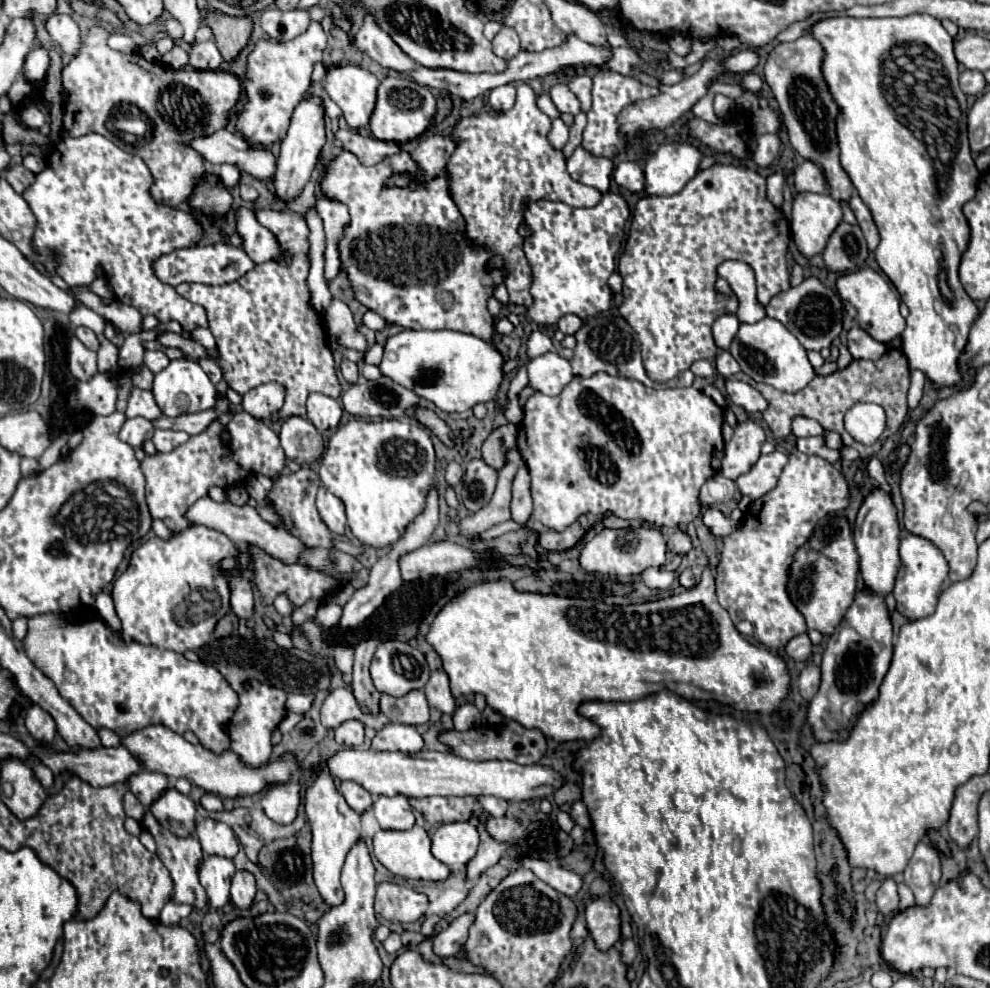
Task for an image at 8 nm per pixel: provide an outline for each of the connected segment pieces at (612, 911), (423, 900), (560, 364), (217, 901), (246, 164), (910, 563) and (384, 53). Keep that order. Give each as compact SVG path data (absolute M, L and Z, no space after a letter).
M607 896L593 898L585 908L585 920L587 930L601 952L609 950L621 938L619 908L611 898Z
M395 882L377 884L375 894L375 912L389 922L409 924L425 916L429 898L415 888L401 886Z
M545 352L527 364L529 386L547 396L557 396L571 380L571 364L557 352Z
M203 854L199 866L199 882L207 892L209 904L213 908L223 908L229 902L229 884L235 872L235 864L223 856Z
M217 130L207 136L197 136L187 142L205 162L219 164L237 164L243 172L253 174L255 178L271 180L275 172L275 158L267 148L251 148L243 136L237 136L227 130Z
M907 534L905 538L901 538L899 556L901 556L901 568L897 572L897 580L893 588L893 594L897 600L897 612L911 622L931 616L937 608L939 596L951 584L947 578L947 570L949 570L947 560L943 558L937 546L933 546L929 540L915 534Z
M365 16L365 22L355 36L355 46L363 54L373 58L377 64L381 64L385 70L393 70L397 74L407 74L407 72L419 68L419 64L415 60L405 56L397 48L397 44L385 32L381 32L381 28L377 28L377 24L373 24L373 20L369 20L369 16Z

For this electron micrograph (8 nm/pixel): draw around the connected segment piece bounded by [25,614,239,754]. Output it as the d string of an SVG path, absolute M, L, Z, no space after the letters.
M61 614L29 618L25 652L93 728L109 728L125 736L147 724L163 724L177 734L191 730L215 754L229 750L227 726L239 698L221 672L209 664L189 662L173 650L125 642L101 620L75 626Z

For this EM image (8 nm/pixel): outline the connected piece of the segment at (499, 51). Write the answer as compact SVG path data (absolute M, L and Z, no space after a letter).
M503 26L501 32L493 38L493 52L503 58L503 60L509 60L513 58L517 52L521 50L521 44L519 44L519 36L513 28L509 26Z

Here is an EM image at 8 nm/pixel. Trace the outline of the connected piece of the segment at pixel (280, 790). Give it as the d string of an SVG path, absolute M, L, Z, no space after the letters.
M289 780L285 784L271 786L261 794L263 812L277 824L291 824L297 816L299 806L299 784L297 780Z

